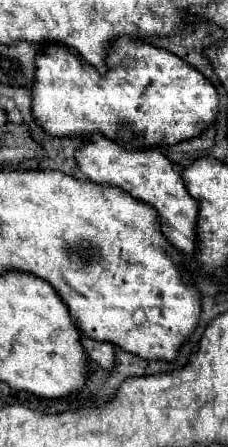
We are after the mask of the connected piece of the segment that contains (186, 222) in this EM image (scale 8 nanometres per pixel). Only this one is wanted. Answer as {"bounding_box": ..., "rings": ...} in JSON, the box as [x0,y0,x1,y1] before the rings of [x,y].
{"bounding_box":[75,134,197,254],"rings":[[[93,134],[89,136],[77,150],[75,150],[75,160],[81,170],[81,174],[97,184],[113,184],[123,188],[127,194],[131,194],[135,200],[141,200],[155,208],[161,230],[165,232],[165,238],[169,244],[173,244],[177,250],[191,254],[195,250],[195,220],[197,220],[197,202],[189,196],[187,188],[183,186],[181,174],[173,168],[173,164],[159,154],[155,148],[147,150],[125,150],[113,140]]]}

